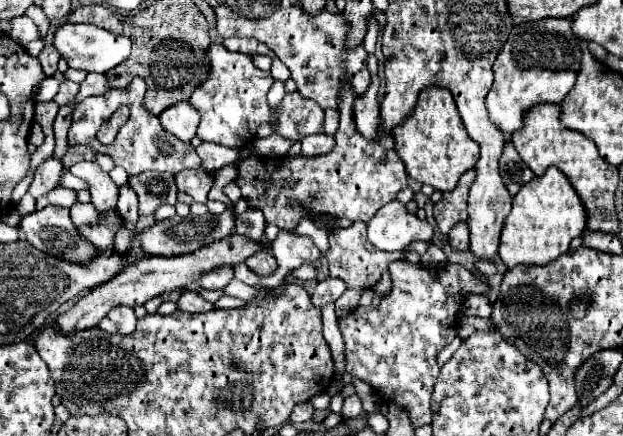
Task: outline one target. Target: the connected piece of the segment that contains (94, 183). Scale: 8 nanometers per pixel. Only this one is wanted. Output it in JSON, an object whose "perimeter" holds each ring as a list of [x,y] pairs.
{"perimeter":[[[77,162],[69,170],[73,176],[79,176],[79,178],[89,182],[89,192],[93,198],[91,204],[95,206],[99,216],[115,210],[117,198],[119,198],[119,188],[109,178],[109,174],[101,172],[101,168],[95,162]]]}

